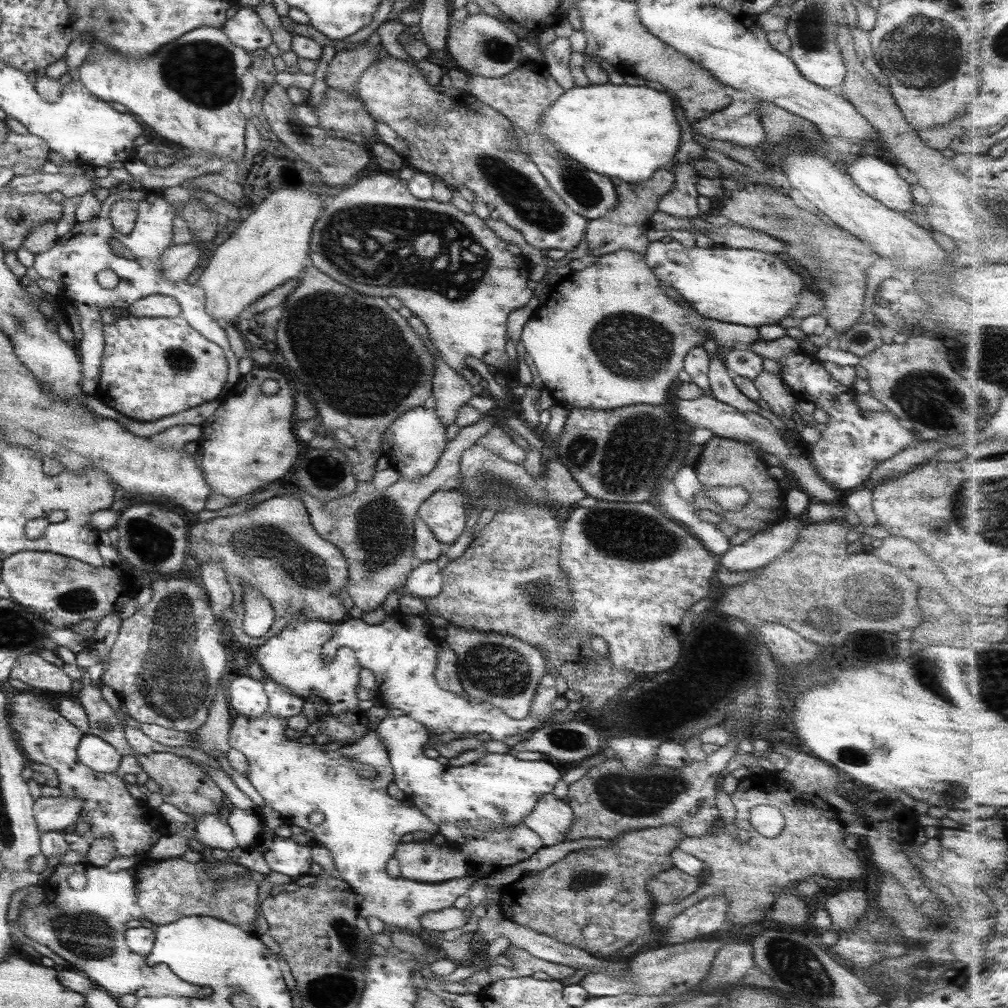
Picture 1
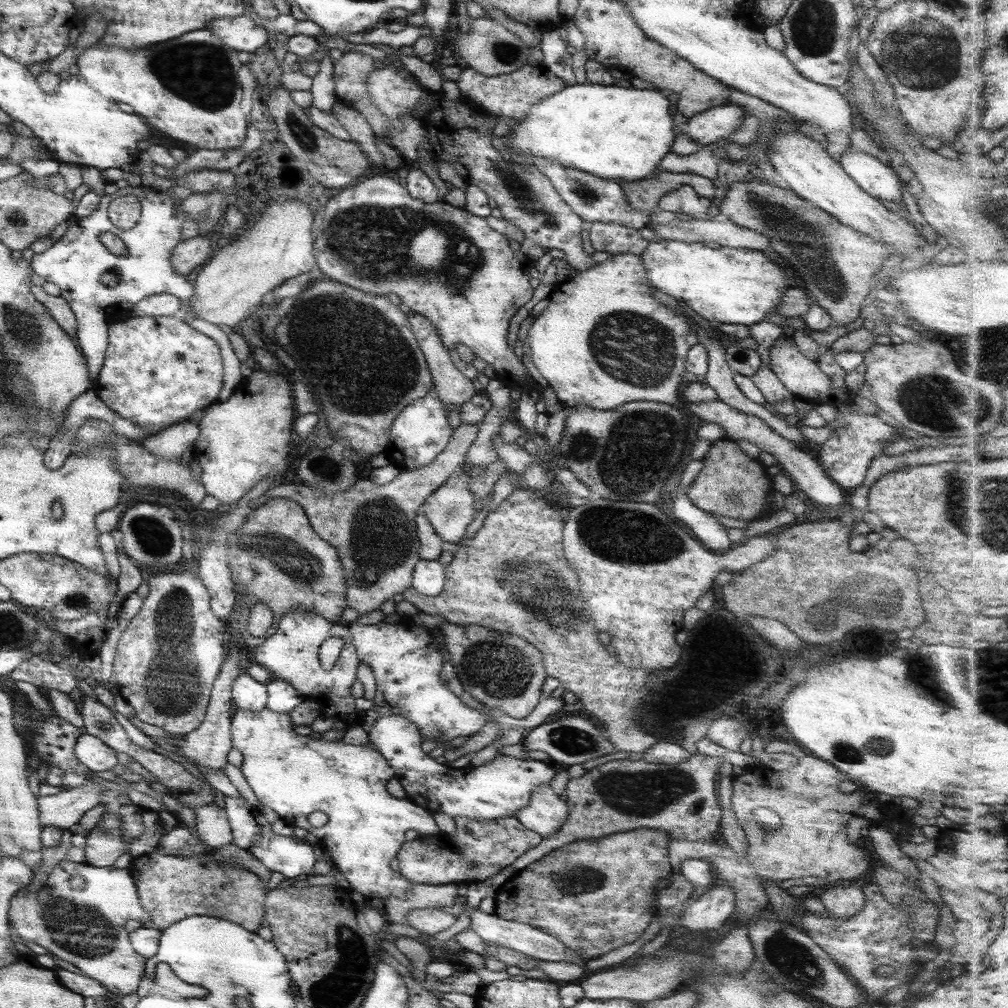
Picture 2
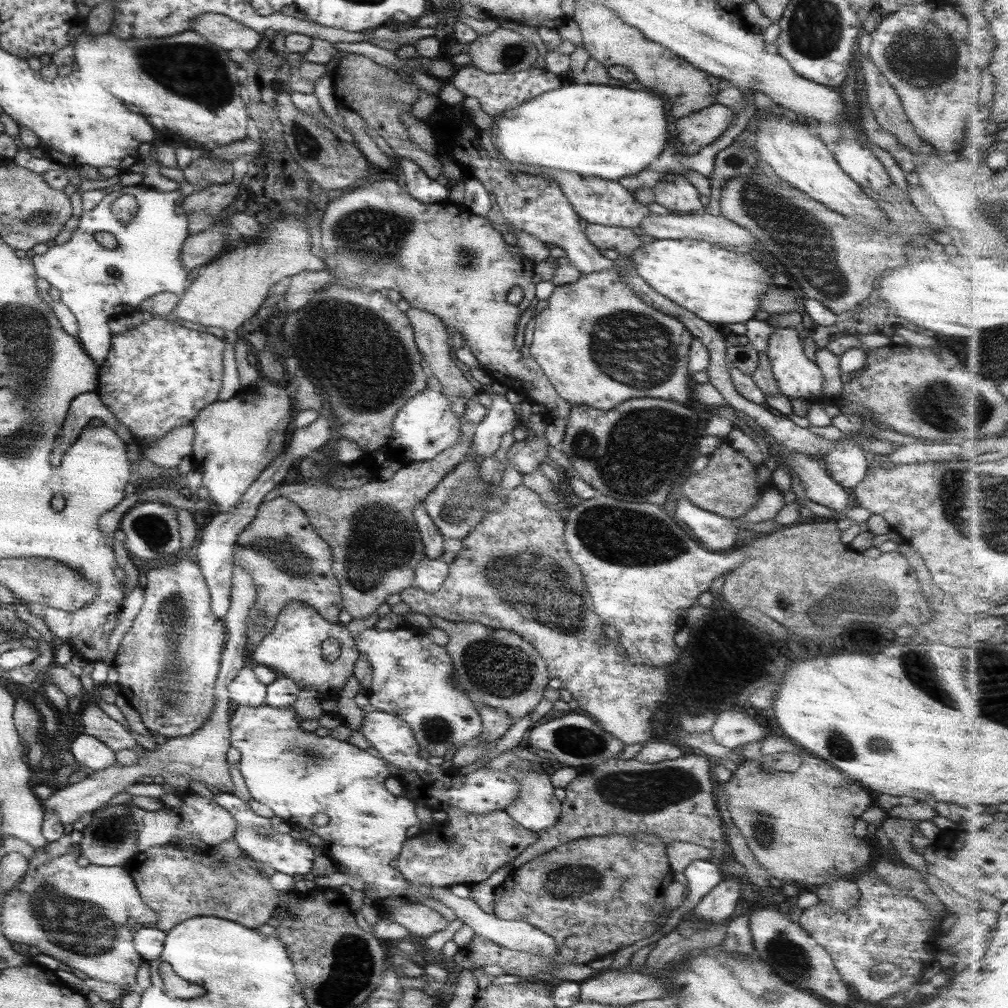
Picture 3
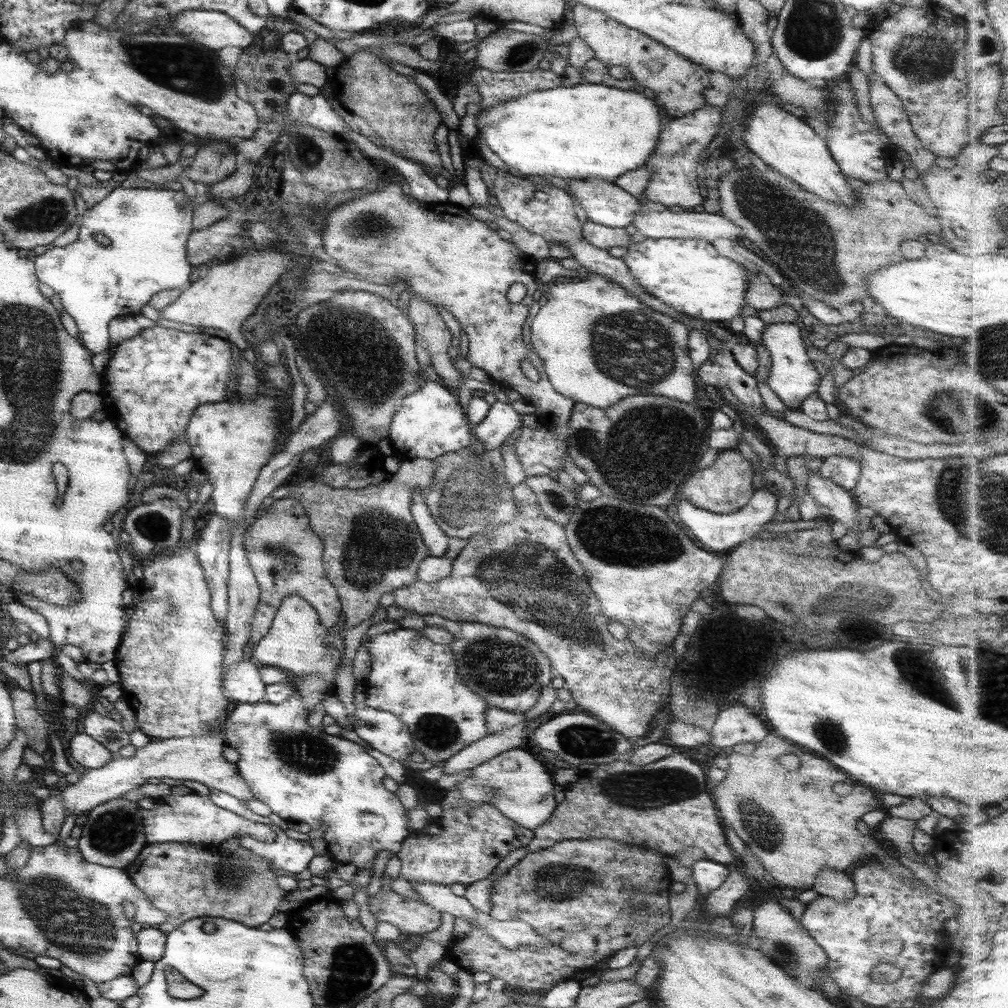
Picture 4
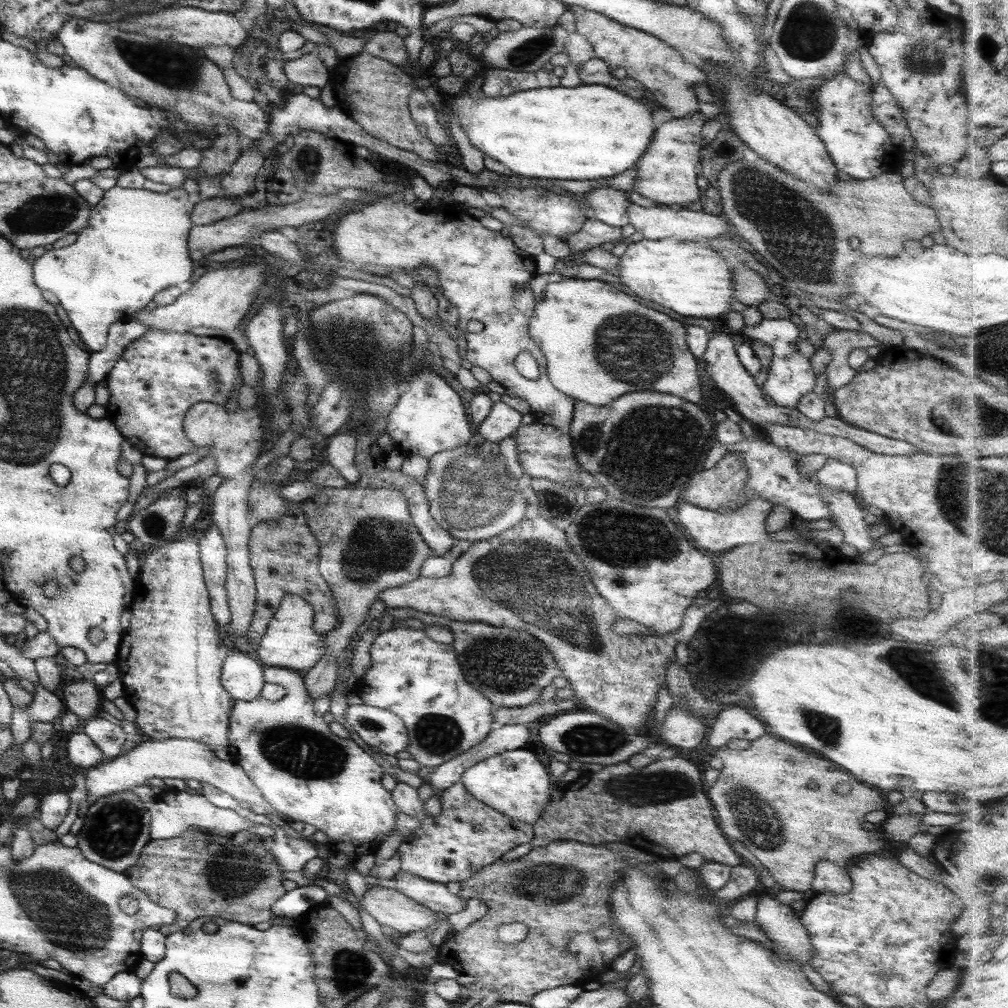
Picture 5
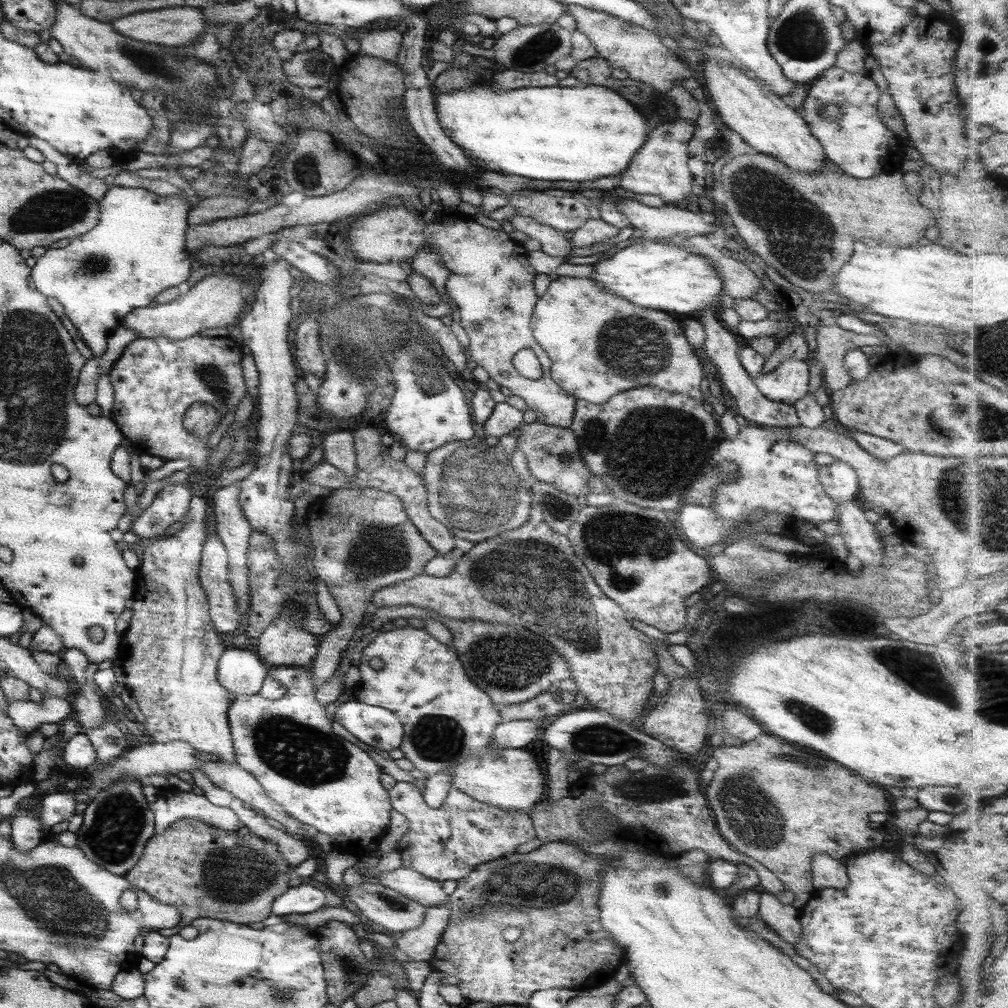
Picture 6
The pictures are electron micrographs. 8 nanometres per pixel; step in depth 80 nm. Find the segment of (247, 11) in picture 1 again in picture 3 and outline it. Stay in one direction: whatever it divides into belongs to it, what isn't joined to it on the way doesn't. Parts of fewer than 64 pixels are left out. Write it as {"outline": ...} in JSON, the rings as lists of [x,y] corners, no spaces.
{"outline":[[[219,14],[199,15],[189,31],[201,35],[209,44],[225,52],[231,49],[251,51],[261,40],[261,34]]]}

